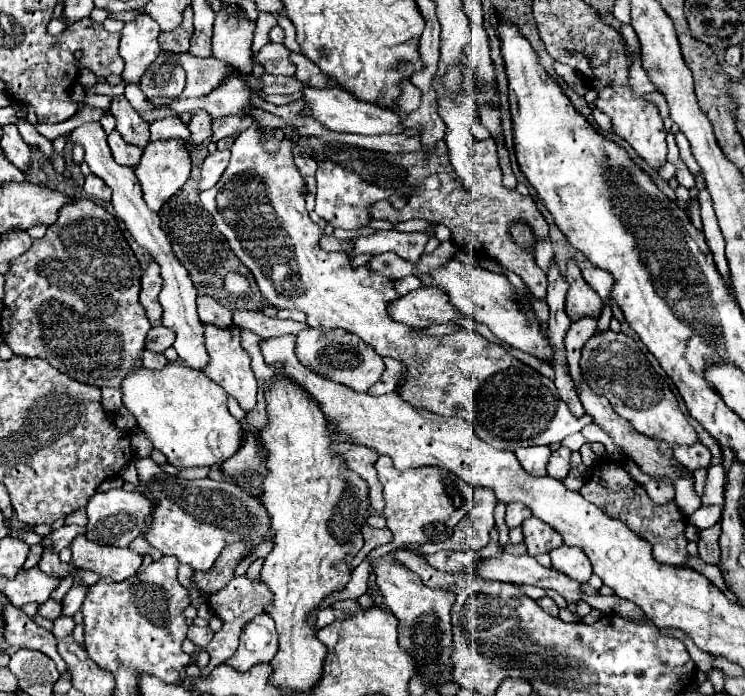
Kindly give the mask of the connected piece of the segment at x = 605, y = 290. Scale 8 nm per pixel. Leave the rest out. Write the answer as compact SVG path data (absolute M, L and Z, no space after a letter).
M584 260L584 264L580 262L580 270L582 270L584 280L590 284L590 288L594 288L604 302L610 300L610 290L612 290L612 286L614 286L614 282L616 282L614 276L612 276L610 272L606 272L606 270L596 268L596 266L594 266L592 262L588 262L588 260Z

